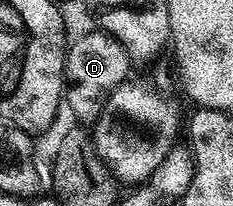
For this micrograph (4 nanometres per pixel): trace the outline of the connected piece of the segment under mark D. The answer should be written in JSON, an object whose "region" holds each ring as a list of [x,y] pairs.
{"region":[[[93,31],[86,33],[78,42],[71,44],[66,53],[66,65],[64,77],[68,82],[64,97],[69,103],[70,109],[82,121],[97,122],[102,115],[102,107],[105,105],[110,93],[123,81],[131,76],[130,64],[132,58],[126,52],[125,46],[111,33]]]}

